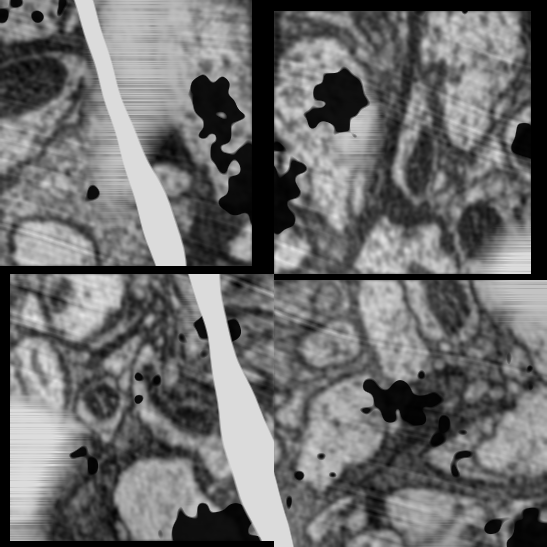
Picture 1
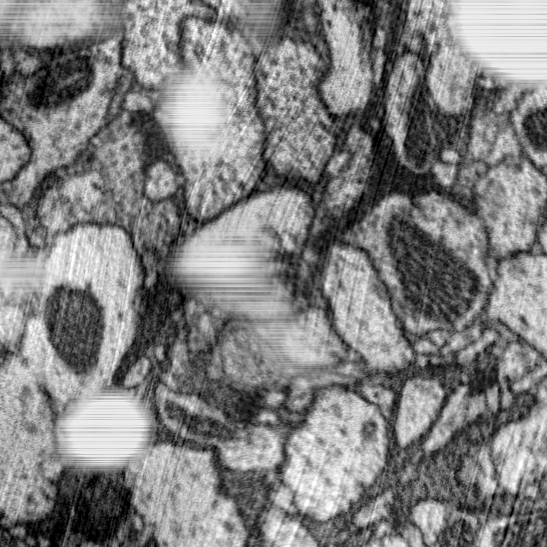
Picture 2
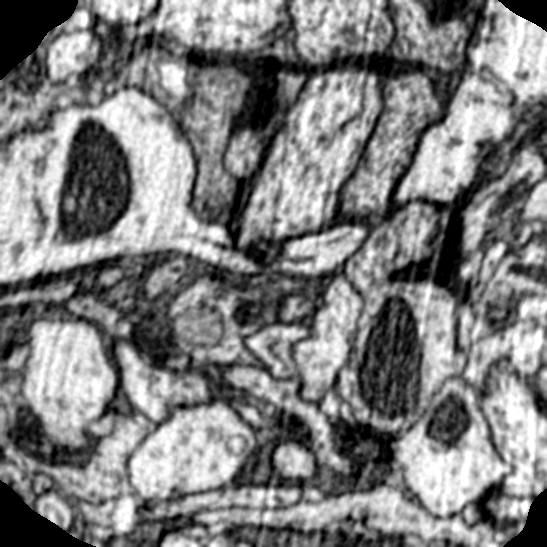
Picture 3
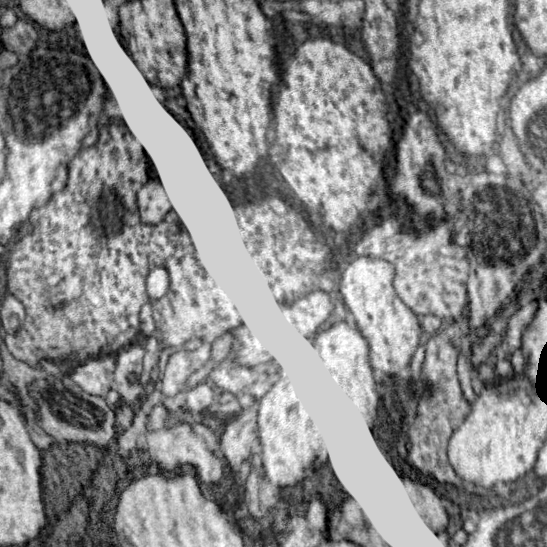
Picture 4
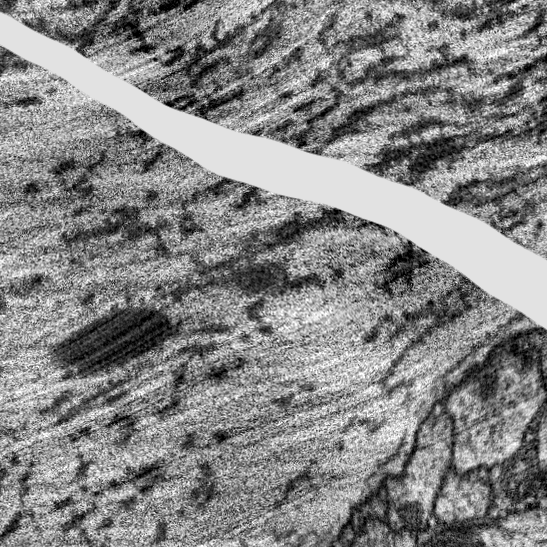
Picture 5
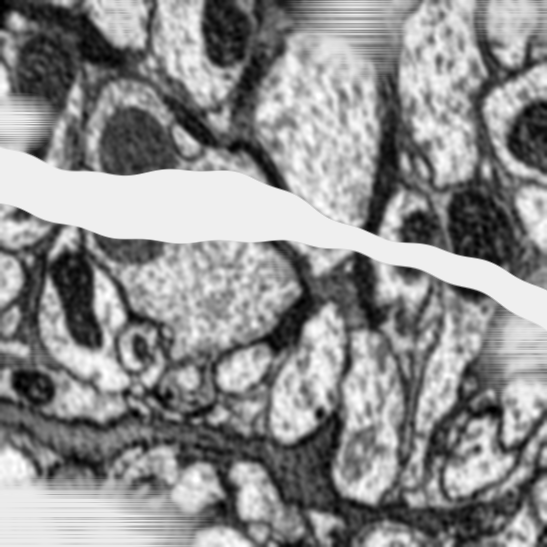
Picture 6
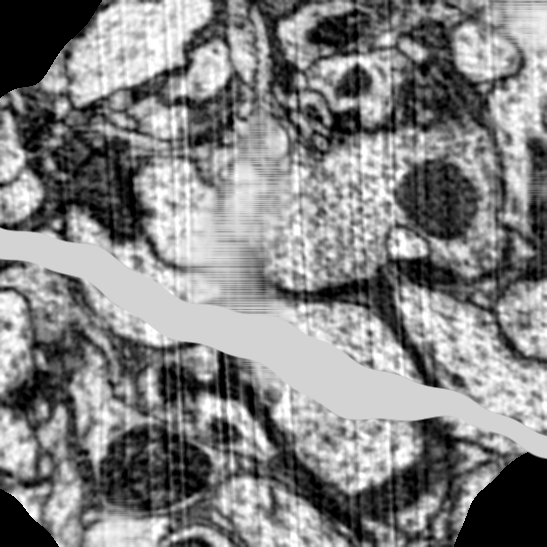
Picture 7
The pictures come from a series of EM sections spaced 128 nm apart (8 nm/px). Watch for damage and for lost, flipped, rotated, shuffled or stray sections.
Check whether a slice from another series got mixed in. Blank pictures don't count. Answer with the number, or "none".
5

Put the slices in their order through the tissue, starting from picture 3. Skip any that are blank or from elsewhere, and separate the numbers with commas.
3, 2, 1, 4, 7, 6

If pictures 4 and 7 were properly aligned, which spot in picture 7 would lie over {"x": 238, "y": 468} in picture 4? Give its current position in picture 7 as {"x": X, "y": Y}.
{"x": 152, "y": 124}

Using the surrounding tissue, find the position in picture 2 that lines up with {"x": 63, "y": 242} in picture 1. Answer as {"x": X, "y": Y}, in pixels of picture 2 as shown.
{"x": 98, "y": 260}

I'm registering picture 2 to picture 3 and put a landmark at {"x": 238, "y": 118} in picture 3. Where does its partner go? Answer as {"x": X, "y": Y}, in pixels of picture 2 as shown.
{"x": 140, "y": 163}

